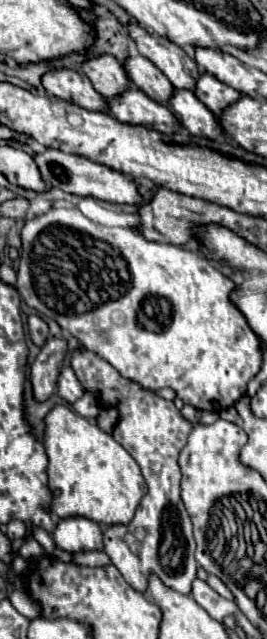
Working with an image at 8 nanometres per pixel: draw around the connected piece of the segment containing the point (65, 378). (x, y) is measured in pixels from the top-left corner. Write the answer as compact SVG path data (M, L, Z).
M62 365L62 369L60 369L56 393L58 393L58 397L62 397L70 405L84 395L84 389L82 389L80 381L76 379L76 375L74 375L74 371L72 371L70 365Z

